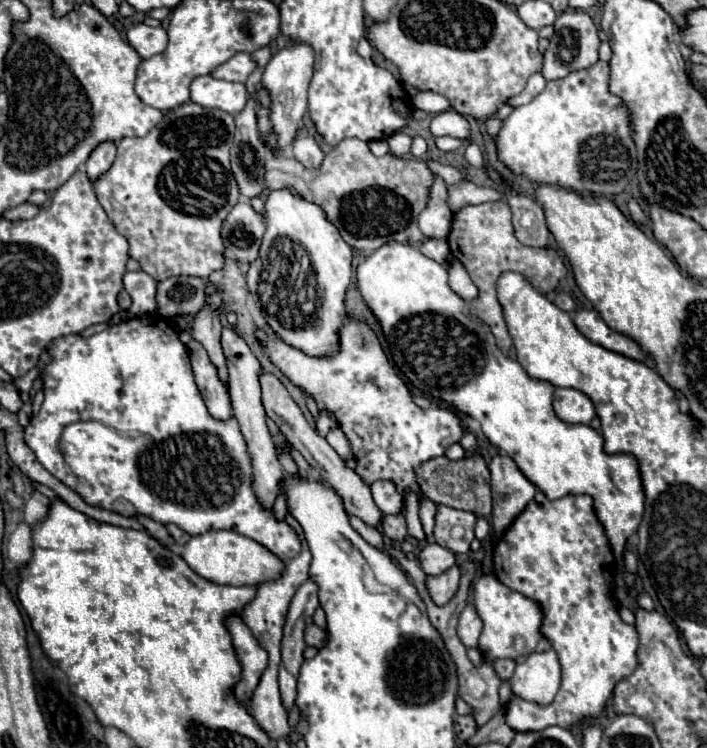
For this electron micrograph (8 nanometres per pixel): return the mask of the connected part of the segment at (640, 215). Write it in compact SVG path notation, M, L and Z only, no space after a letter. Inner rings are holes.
M632 199L628 203L628 211L629 211L630 217L632 218L632 220L636 224L641 223L641 225L644 225L644 221L645 221L645 224L646 224L647 217L644 214L643 210L641 209L641 206L639 205L639 203L635 199Z

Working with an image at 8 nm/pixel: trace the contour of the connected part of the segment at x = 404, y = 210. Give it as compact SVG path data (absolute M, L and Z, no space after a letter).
M347 138L341 140L329 154L319 168L303 168L299 160L287 158L287 154L273 156L265 162L265 184L269 190L277 188L293 188L299 196L319 204L325 210L327 220L331 220L337 228L341 238L357 250L377 250L387 242L401 242L401 244L419 244L425 240L421 230L417 228L417 214L425 208L427 194L433 182L433 172L421 162L413 158L397 158L393 154L385 154L381 158L373 156L363 140Z

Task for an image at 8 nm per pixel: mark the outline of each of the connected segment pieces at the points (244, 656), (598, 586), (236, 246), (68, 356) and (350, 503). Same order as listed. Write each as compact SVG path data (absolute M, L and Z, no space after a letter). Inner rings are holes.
M239 616L227 618L227 628L233 636L233 646L241 660L241 666L243 666L241 682L235 686L235 696L245 702L245 700L249 700L249 694L257 686L259 676L267 666L267 652L257 644L251 630L243 624L243 620Z
M537 492L531 504L527 504L527 508L505 530L503 542L507 542L507 548L493 550L493 574L511 590L521 592L543 606L545 620L541 632L551 640L563 668L561 688L553 704L537 706L513 694L505 710L507 724L515 732L537 732L547 726L561 726L569 730L583 720L601 716L615 684L629 676L637 666L637 630L619 618L617 604L609 596L613 584L613 552L603 526L593 512L591 496L563 496L559 500L547 500L541 492Z
M237 202L221 228L225 248L229 248L239 262L253 262L257 258L263 232L263 218L249 202Z
M157 314L131 318L93 334L91 338L58 338L51 342L47 350L53 360L43 372L45 400L39 414L33 415L29 426L23 430L23 438L37 460L57 480L63 482L69 464L75 476L89 482L93 488L103 488L103 494L107 494L111 500L89 502L93 506L113 510L123 516L131 516L131 510L135 510L137 514L153 518L155 522L177 524L191 536L209 530L233 530L263 544L283 562L299 554L301 542L297 532L285 520L277 520L273 510L263 508L263 504L255 500L251 456L239 430L239 422L235 416L229 420L215 420L207 412L193 380L185 344L177 338L177 330L171 328L165 318ZM160 442L163 442L163 468L153 468L151 474L151 464L155 464L155 444Z
M261 374L261 390L263 390L263 406L267 416L279 426L279 430L285 434L285 438L289 440L289 444L299 450L303 454L303 458L311 464L311 468L317 472L317 476L321 480L325 480L343 500L343 506L349 514L355 514L357 518L361 518L365 524L369 526L379 526L381 520L381 512L377 508L377 504L371 498L371 490L369 486L355 474L355 470L349 470L345 466L345 462L339 458L339 454L327 444L325 438L321 438L305 420L303 412L299 410L299 406L293 402L293 398L289 396L289 392L285 390L285 386L273 376L273 374Z

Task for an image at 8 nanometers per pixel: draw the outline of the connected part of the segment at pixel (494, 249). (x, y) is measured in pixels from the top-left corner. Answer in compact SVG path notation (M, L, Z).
M505 200L485 202L477 206L463 206L453 214L453 224L449 232L449 248L451 254L465 266L473 284L479 288L479 296L469 302L469 310L473 316L481 318L493 332L497 346L507 350L513 346L509 336L503 306L497 300L497 280L503 272L519 272L537 292L549 294L557 288L559 280L567 276L567 266L563 258L553 248L531 248L521 244L511 226L511 208Z

